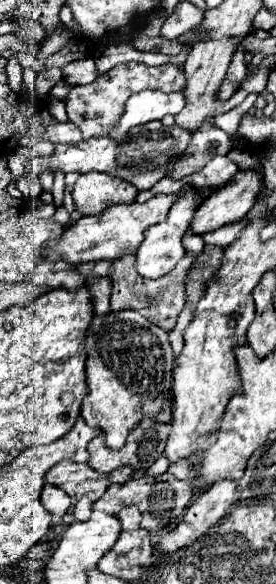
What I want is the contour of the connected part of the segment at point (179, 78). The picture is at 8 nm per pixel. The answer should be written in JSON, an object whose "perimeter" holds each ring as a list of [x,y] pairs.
{"perimeter":[[[137,62],[129,64],[117,64],[109,72],[101,74],[95,84],[87,86],[75,86],[65,98],[69,120],[81,130],[83,140],[89,140],[91,136],[109,136],[109,128],[119,116],[123,114],[123,108],[127,104],[127,98],[131,94],[139,94],[143,90],[159,90],[159,92],[177,92],[185,88],[185,76],[181,66],[175,64],[163,64],[163,66],[145,66]]]}

